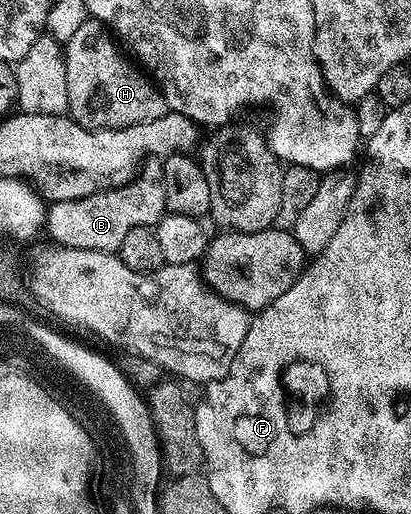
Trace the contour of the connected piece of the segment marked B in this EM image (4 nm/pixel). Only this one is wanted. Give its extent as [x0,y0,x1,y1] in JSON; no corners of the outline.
[45,156,166,252]

